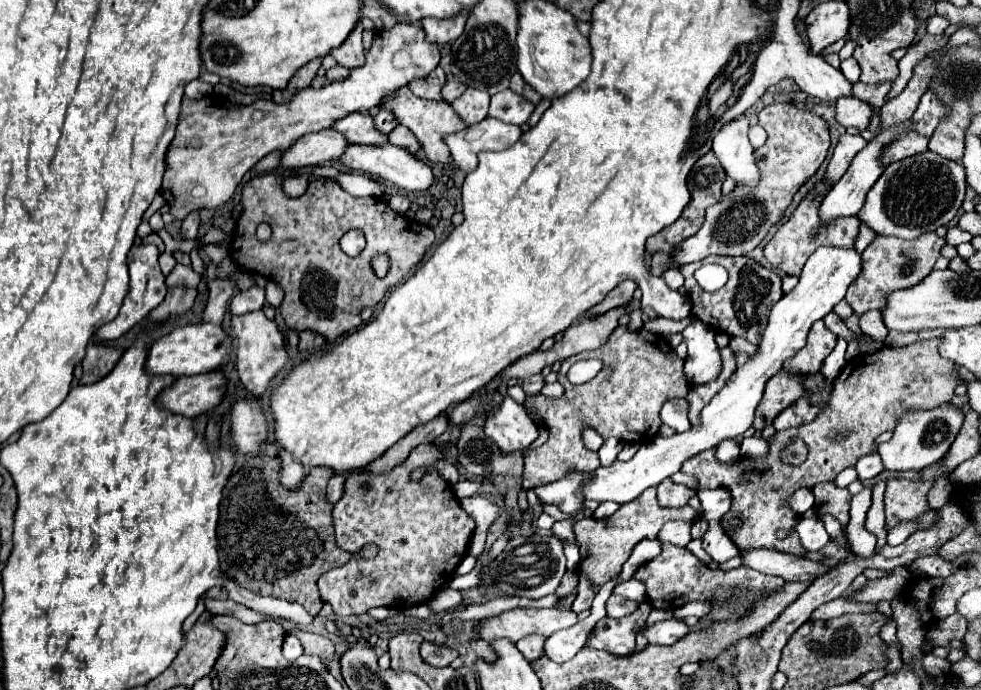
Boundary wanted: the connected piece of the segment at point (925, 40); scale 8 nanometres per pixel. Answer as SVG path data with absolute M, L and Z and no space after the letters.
M926 34L919 42L914 43L908 49L907 54L898 61L899 75L892 84L892 89L887 96L886 101L893 99L903 91L912 76L913 67L926 57L929 53L943 47L949 40L949 37L942 35Z

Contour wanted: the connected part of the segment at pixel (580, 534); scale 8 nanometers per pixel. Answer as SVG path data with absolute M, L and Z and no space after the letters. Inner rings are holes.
M651 487L647 491L643 491L639 497L635 497L629 503L623 503L611 517L607 519L579 519L573 529L575 529L575 537L579 541L579 553L581 553L581 563L579 563L579 571L585 573L593 585L603 585L607 583L613 575L617 575L623 567L623 563L627 561L627 557L631 555L631 549L643 541L643 539L657 539L661 527L667 521L675 521L675 519L683 519L683 521L691 521L695 517L695 509L691 509L689 505L679 507L679 509L665 509L659 507L657 497L655 497L657 487Z

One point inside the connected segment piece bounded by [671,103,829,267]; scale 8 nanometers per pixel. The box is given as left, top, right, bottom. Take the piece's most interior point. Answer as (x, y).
(797, 141)

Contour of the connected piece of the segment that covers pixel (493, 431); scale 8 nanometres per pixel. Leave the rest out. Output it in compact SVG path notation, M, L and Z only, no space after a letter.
M505 397L501 407L493 415L485 417L483 431L505 453L523 451L539 435L537 425L529 419L523 405L511 397Z

